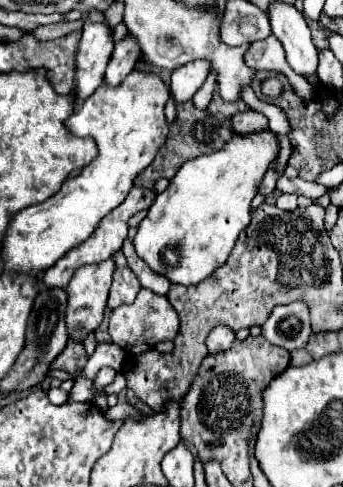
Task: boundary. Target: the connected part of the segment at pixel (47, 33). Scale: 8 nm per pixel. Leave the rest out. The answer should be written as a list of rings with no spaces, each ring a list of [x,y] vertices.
[[[85,16],[77,22],[57,22],[57,24],[49,24],[49,26],[43,26],[35,32],[31,32],[33,36],[37,36],[37,40],[53,40],[53,38],[59,38],[59,36],[65,36],[65,34],[71,34],[75,30],[79,30],[79,22],[83,24]]]

